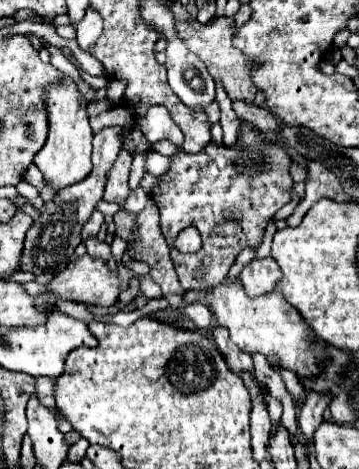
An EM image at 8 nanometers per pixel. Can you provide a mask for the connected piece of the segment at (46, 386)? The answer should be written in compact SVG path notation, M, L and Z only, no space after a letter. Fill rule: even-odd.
M39 377L37 379L37 397L39 397L39 401L45 405L45 407L49 407L49 409L53 409L53 411L57 411L61 417L59 409L57 409L57 405L55 405L55 399L53 399L53 391L55 391L55 379L47 379L47 377Z

